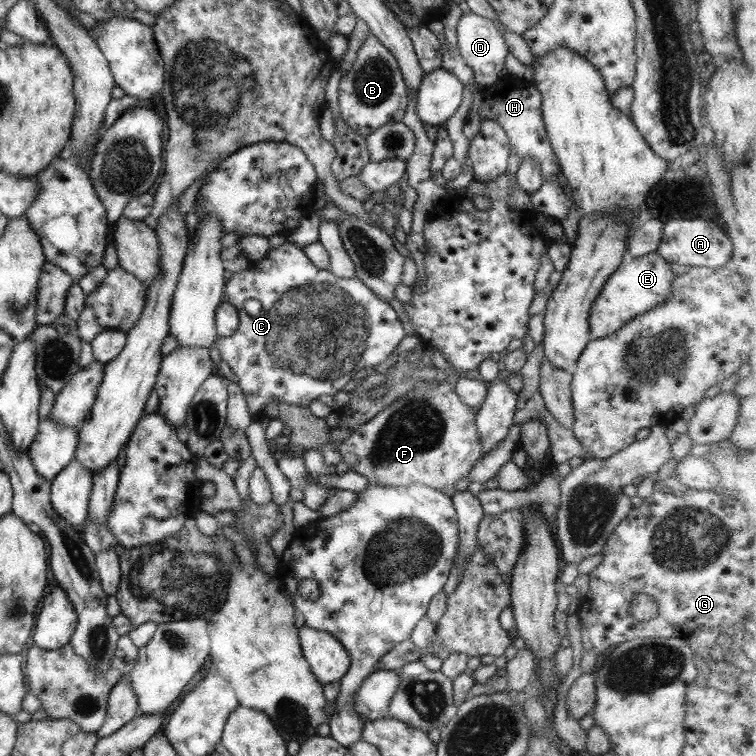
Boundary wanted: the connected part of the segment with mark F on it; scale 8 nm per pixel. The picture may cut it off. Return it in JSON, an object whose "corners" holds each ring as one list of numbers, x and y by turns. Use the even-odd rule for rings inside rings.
{"corners":[[440,381,437,386,419,382,415,388,401,394,371,420,355,429,349,438,342,440,338,452,341,460,351,466,353,472,366,477,368,485,399,487,418,483,451,498,456,494,453,485,470,472,480,459,482,448,475,428,474,410,459,401,446,381]]}

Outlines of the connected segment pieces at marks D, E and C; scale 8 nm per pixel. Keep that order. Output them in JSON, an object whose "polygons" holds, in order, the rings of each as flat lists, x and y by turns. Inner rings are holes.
{"polygons":[[[462,13,456,25,457,52,472,70,474,82,481,87,490,86,496,80,508,53,503,37,495,27,491,21,472,13]],[[656,252,633,258,627,264,619,264,592,302,588,314,590,339,605,338,619,330,629,318,659,306,664,298,670,297,674,277,669,263]],[[286,241,267,250,261,260,250,261,245,270,232,273,224,282,223,294,223,302,232,304,237,311,238,325,233,334,218,336,212,346,218,350,229,370,236,374,237,385,252,418,265,418,262,411,269,400,306,408,319,396,339,393,345,377,381,364,406,336,387,301,375,296,355,277,339,278,330,270,313,266,293,242]]]}

